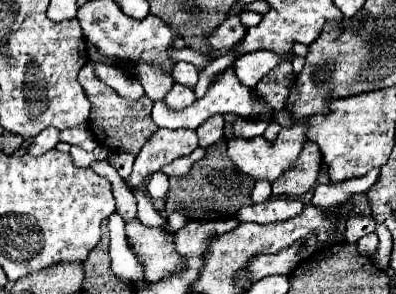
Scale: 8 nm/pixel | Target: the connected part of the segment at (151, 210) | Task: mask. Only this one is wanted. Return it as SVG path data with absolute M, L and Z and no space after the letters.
M133 191L133 193L135 193L135 197L137 197L137 219L139 219L143 225L167 229L167 223L165 223L165 219L155 211L155 207L153 207L153 203L151 203L151 197L147 197L143 191Z

